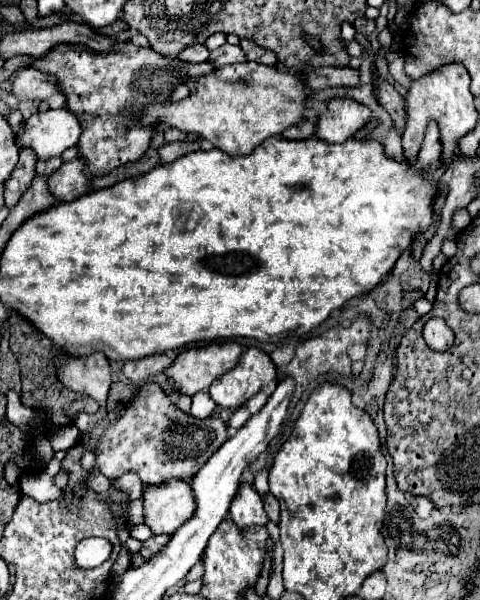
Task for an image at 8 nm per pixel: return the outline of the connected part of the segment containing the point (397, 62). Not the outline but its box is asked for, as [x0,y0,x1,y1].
[385,51,413,87]

